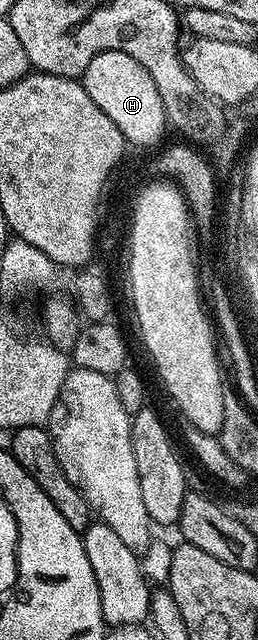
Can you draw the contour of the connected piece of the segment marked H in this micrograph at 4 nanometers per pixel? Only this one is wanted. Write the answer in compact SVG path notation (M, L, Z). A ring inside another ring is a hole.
M99 52L91 64L87 64L85 73L79 79L85 87L87 96L99 104L103 116L119 128L126 143L133 146L153 146L167 131L165 121L165 105L159 96L159 88L155 88L155 80L147 73L147 68L139 64L139 60L127 56L127 52Z

